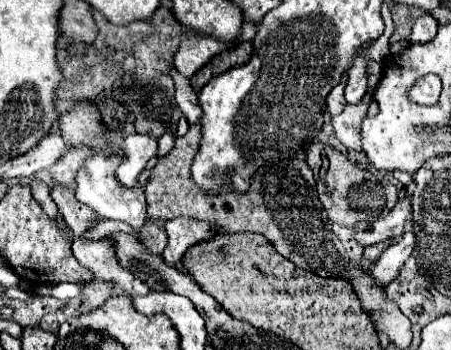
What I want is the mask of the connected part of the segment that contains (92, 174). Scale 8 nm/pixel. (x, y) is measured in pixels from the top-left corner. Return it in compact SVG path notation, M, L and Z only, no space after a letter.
M98 151L98 155L94 159L90 159L90 163L86 163L86 167L82 167L82 171L78 171L76 197L80 203L98 211L98 215L130 225L134 229L134 235L138 235L142 225L146 223L144 189L134 187L134 191L122 191L122 187L118 187L118 183L114 183L114 163L118 163L118 155L120 153L106 155L106 151Z

